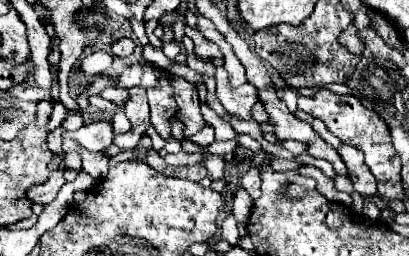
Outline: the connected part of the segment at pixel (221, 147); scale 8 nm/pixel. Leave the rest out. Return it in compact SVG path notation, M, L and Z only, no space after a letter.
M214 140L210 146L205 148L208 152L216 152L216 154L222 156L226 162L232 162L232 160L234 160L234 150L238 148L238 140L226 140L226 142Z

